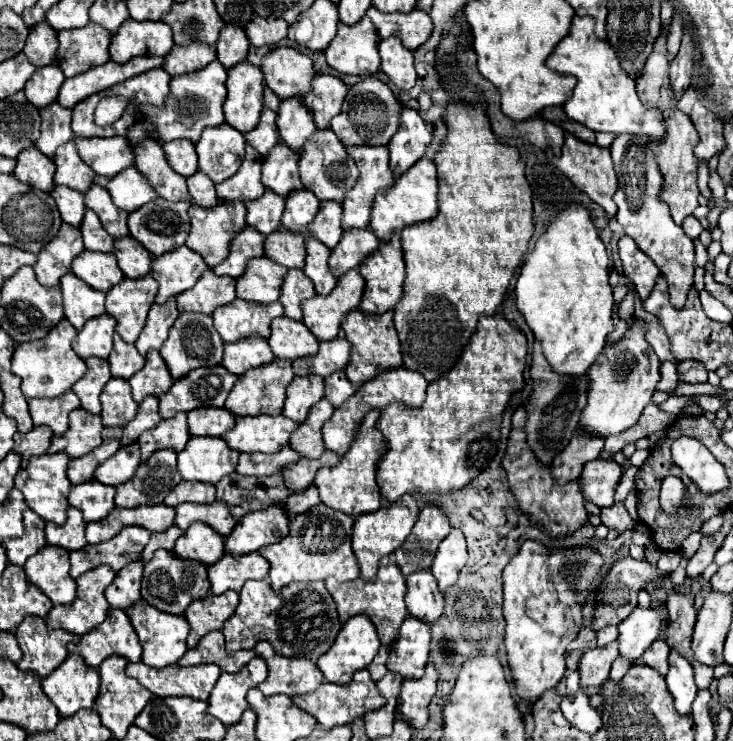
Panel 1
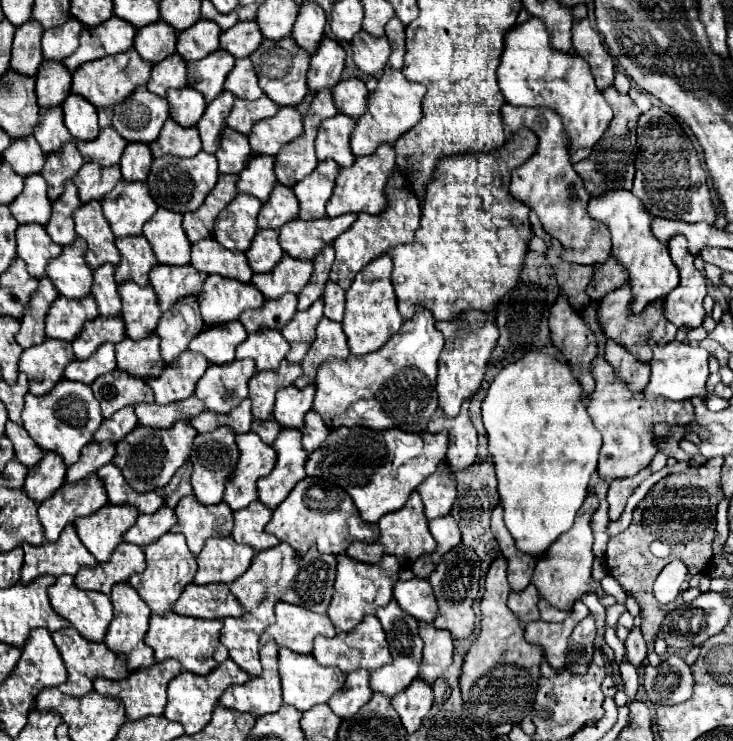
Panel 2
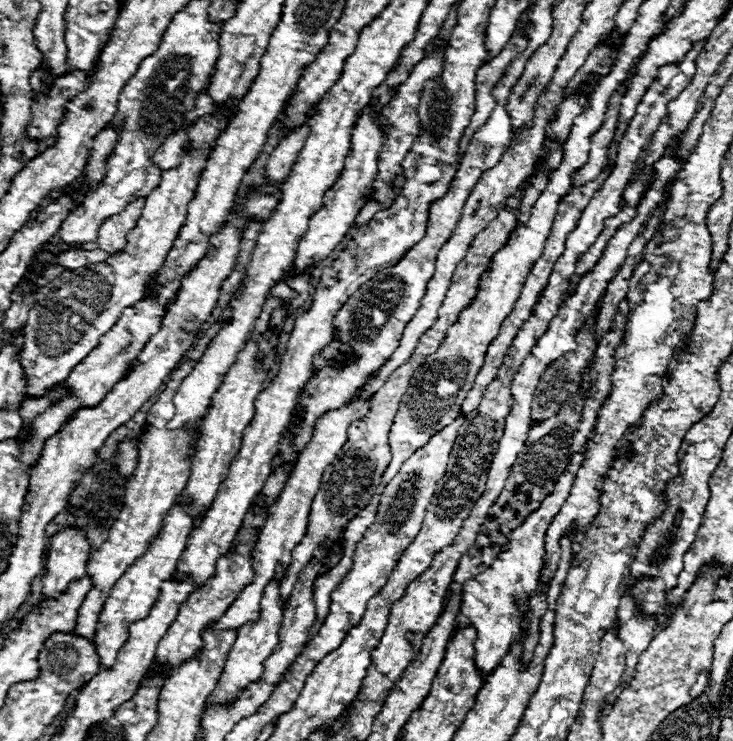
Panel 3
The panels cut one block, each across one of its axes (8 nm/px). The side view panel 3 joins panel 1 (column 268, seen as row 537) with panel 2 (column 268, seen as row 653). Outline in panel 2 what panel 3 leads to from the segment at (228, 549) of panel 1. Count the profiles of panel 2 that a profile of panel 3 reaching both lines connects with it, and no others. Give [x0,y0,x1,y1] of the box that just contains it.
[258,428,308,510]

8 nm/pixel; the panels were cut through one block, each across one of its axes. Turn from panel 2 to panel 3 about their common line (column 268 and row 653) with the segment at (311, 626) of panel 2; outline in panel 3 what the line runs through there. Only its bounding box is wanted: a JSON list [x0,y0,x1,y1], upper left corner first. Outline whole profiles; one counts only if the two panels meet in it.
[606,592,656,706]

